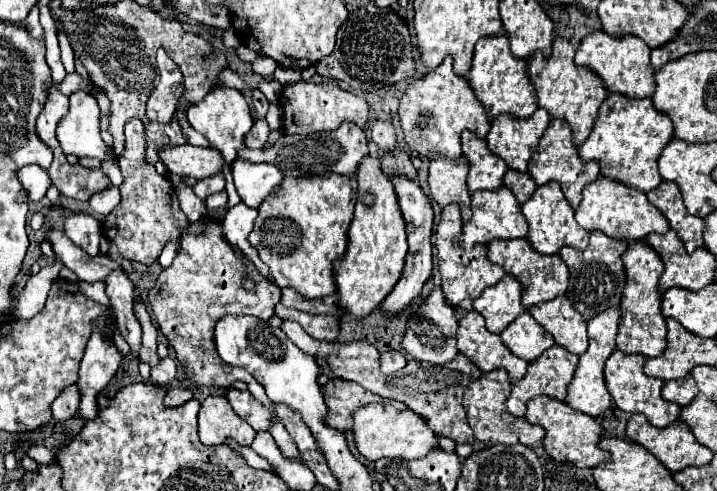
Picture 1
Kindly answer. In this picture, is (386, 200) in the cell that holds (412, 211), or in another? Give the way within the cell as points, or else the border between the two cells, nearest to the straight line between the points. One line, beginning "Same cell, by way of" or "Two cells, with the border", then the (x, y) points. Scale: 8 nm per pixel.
Two cells, with the border (393, 289), (402, 276), (404, 261), (408, 252), (408, 242), (405, 219), (399, 206), (397, 192), (395, 192), (395, 187), (390, 177)

